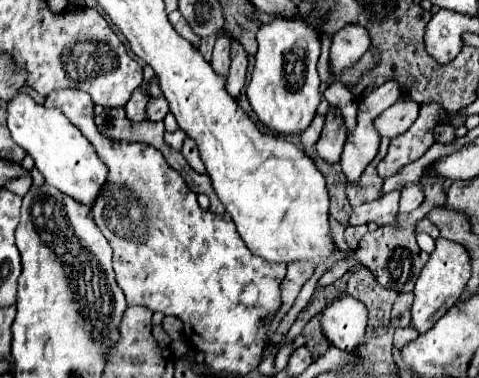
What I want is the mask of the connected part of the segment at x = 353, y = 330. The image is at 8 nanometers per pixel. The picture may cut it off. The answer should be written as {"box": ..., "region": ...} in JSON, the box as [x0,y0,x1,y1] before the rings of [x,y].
{"box":[320,296,368,350],"region":[[[340,296],[320,312],[320,324],[326,340],[340,348],[352,350],[364,340],[368,314],[360,300],[352,296]]]}

